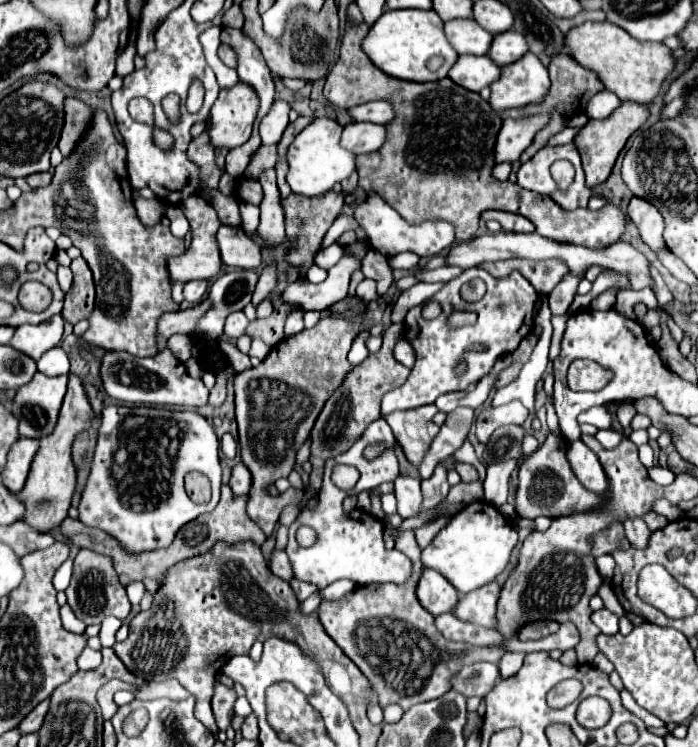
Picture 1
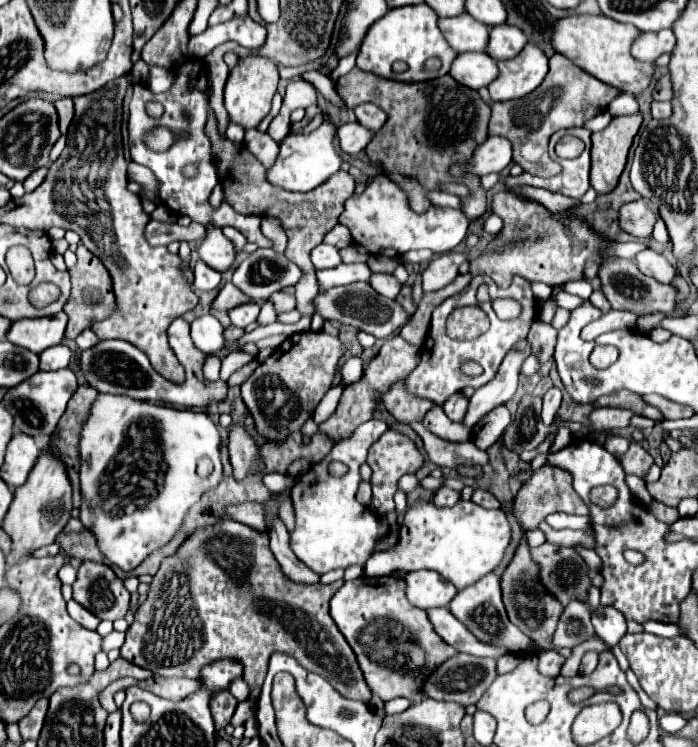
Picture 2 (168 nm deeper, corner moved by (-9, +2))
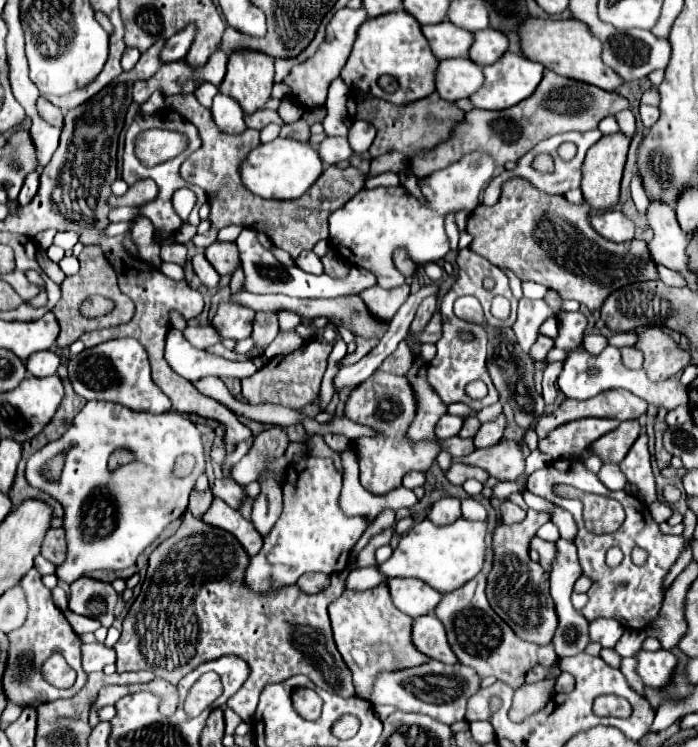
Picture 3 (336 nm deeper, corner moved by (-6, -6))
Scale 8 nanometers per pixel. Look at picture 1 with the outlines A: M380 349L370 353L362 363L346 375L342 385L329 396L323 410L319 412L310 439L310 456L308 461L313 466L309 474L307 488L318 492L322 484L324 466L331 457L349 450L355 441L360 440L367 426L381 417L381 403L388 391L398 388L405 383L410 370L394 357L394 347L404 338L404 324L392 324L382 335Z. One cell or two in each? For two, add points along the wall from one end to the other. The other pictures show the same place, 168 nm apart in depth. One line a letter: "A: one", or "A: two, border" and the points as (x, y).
A: one

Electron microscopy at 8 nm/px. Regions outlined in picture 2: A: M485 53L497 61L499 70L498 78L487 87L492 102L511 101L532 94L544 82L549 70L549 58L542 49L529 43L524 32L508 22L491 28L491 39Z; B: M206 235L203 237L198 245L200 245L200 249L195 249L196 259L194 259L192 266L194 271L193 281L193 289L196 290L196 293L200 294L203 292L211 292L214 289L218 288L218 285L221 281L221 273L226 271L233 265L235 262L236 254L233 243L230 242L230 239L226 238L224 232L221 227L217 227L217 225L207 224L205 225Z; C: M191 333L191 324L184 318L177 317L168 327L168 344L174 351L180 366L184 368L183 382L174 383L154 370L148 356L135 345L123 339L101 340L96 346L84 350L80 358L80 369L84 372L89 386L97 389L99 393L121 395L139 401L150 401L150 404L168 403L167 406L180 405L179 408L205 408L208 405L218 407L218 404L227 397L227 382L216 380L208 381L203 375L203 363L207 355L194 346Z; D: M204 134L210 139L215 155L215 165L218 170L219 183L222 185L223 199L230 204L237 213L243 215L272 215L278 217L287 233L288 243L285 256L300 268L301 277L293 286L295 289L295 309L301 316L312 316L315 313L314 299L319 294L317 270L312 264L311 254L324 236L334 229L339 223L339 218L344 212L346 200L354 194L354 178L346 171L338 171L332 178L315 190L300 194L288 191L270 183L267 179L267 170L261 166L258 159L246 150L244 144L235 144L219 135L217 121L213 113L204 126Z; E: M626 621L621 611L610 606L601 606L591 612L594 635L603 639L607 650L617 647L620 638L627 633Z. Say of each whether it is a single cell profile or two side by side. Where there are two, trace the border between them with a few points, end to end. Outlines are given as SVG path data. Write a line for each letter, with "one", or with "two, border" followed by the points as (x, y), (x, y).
A: two, border (528, 41), (513, 58), (497, 62)
B: two, border (197, 258), (209, 266), (220, 273)
C: one
D: one
E: one

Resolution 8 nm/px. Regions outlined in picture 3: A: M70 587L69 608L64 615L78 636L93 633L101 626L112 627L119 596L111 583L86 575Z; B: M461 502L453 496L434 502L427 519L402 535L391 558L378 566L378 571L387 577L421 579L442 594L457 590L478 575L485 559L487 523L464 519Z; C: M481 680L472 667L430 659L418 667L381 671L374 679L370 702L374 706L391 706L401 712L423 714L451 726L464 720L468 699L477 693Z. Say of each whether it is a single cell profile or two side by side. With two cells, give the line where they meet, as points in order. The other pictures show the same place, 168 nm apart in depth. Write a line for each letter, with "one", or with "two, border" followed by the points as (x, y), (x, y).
A: two, border (68, 609), (78, 614), (95, 618), (102, 625)
B: two, border (461, 517), (459, 516), (453, 522), (443, 525), (435, 524), (427, 518)
C: one

